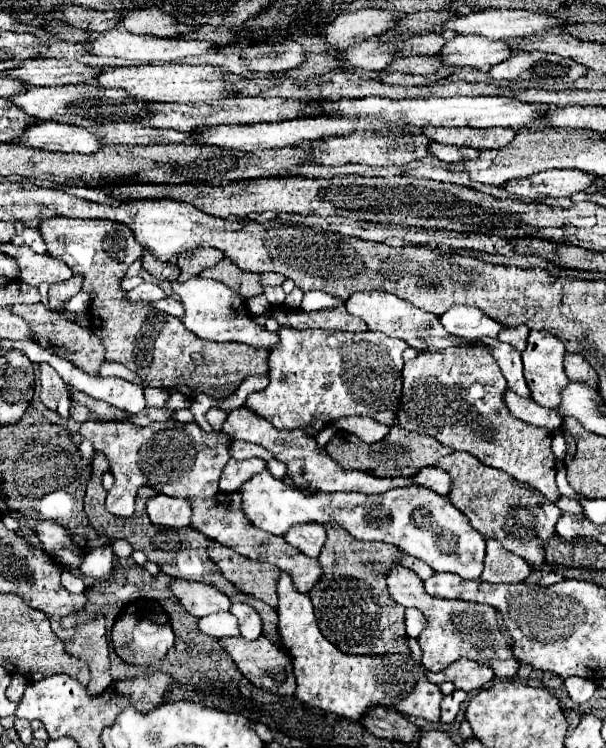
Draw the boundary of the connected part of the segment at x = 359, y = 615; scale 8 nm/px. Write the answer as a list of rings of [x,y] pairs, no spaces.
[[[326,526],[326,542],[322,546],[320,564],[324,568],[322,578],[316,582],[316,586],[308,592],[312,604],[314,604],[314,614],[320,626],[320,632],[342,652],[346,654],[386,654],[386,652],[400,652],[400,654],[410,654],[408,646],[408,634],[404,628],[404,608],[398,606],[388,590],[386,590],[386,570],[396,564],[396,558],[402,552],[396,546],[383,542],[365,542],[356,540],[354,536],[348,534],[342,526]]]

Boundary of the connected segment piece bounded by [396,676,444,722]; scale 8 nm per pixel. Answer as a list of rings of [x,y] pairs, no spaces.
[[[422,676],[418,680],[418,684],[414,686],[414,690],[410,692],[410,696],[406,700],[402,700],[396,710],[402,712],[402,714],[420,716],[428,722],[438,722],[440,720],[440,700],[442,698],[444,696],[442,696],[438,684],[432,684]]]

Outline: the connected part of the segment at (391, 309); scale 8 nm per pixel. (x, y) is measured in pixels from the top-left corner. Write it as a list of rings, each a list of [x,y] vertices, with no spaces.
[[[356,292],[346,300],[346,310],[358,318],[362,318],[368,324],[368,330],[378,330],[388,336],[396,336],[406,340],[414,350],[428,350],[436,352],[448,346],[458,346],[460,338],[448,334],[444,326],[440,324],[438,316],[424,312],[406,300],[400,300],[398,296],[390,292]]]

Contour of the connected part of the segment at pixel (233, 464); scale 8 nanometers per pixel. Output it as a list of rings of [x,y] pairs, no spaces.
[[[230,458],[220,476],[220,492],[224,492],[224,494],[236,492],[238,486],[242,486],[242,482],[246,482],[248,478],[252,478],[254,474],[258,474],[262,470],[266,470],[266,462],[260,458],[250,458],[250,460],[242,460],[242,462]]]

